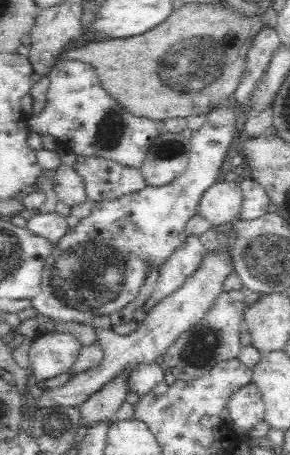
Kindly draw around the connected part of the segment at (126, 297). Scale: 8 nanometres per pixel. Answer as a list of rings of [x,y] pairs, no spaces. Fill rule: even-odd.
[[[229,104],[216,108],[206,116],[203,126],[192,133],[189,141],[188,165],[177,179],[162,187],[145,186],[137,192],[117,196],[113,200],[91,201],[91,212],[80,219],[80,223],[69,231],[59,242],[54,243],[54,251],[47,258],[41,295],[32,298],[32,306],[45,316],[55,320],[88,322],[95,315],[111,314],[127,306],[140,292],[144,282],[143,266],[139,252],[146,252],[155,264],[162,265],[177,248],[188,239],[185,230],[189,219],[196,214],[199,198],[207,188],[215,184],[219,168],[232,141],[237,136],[240,121]]]

